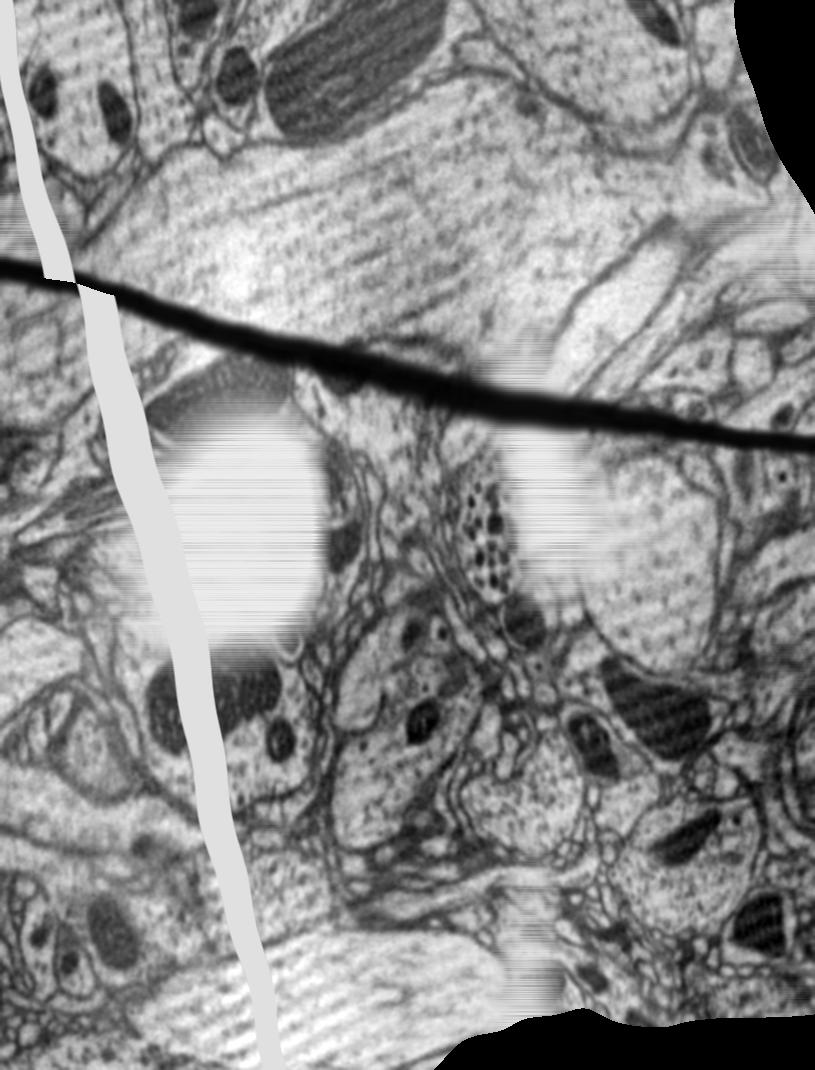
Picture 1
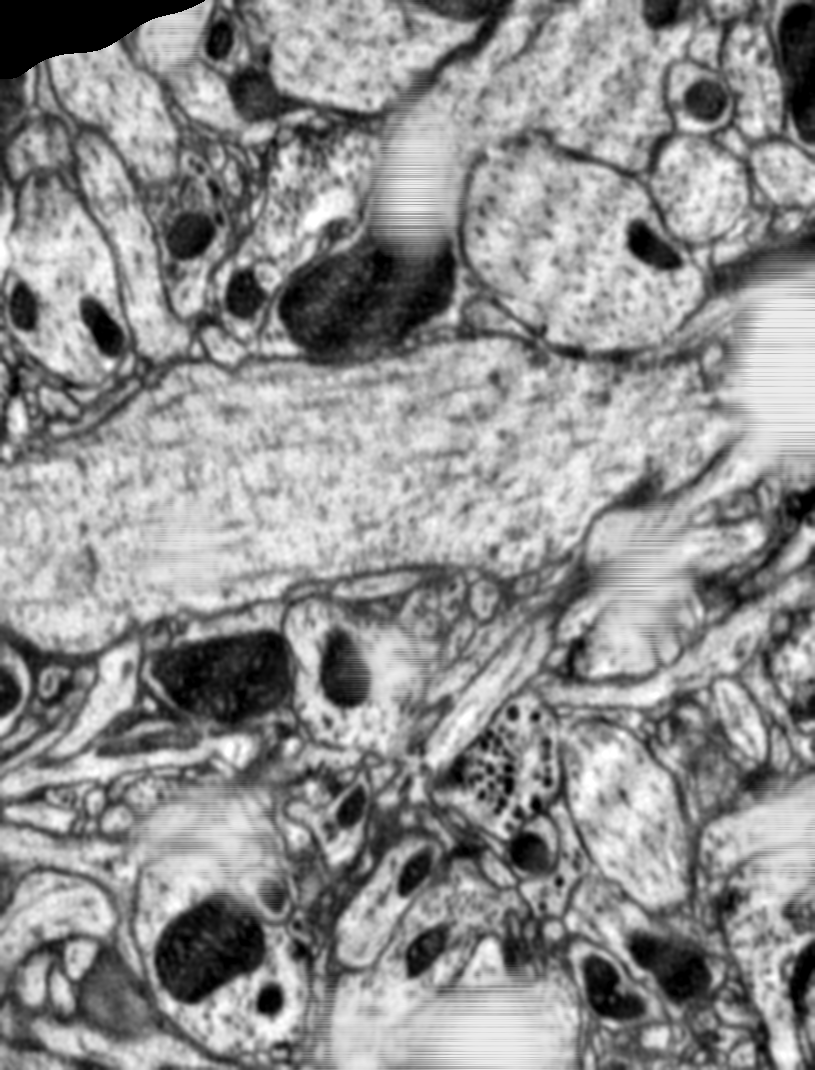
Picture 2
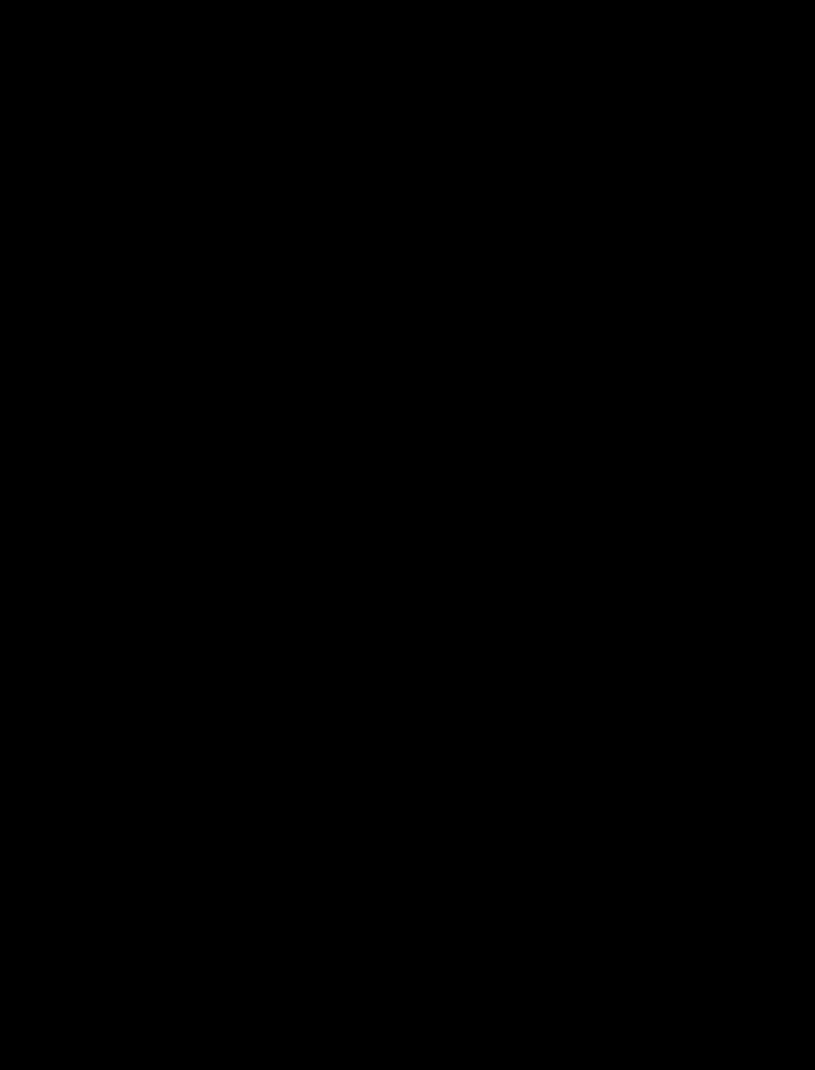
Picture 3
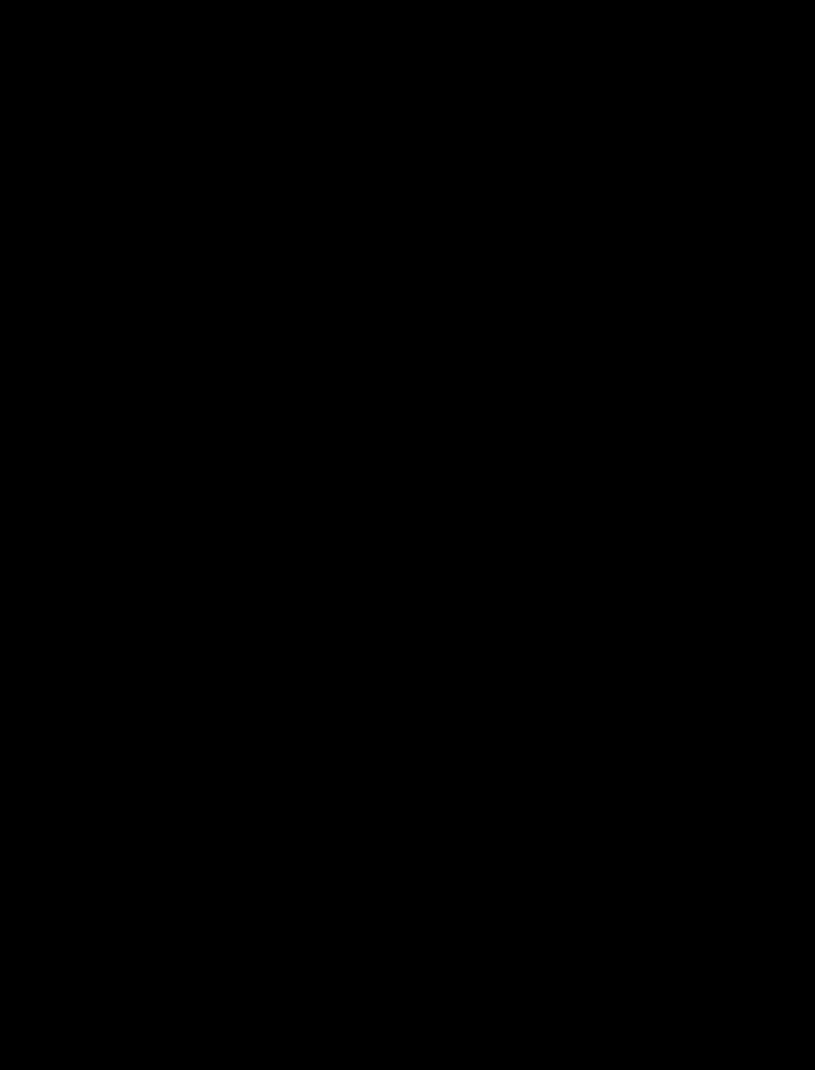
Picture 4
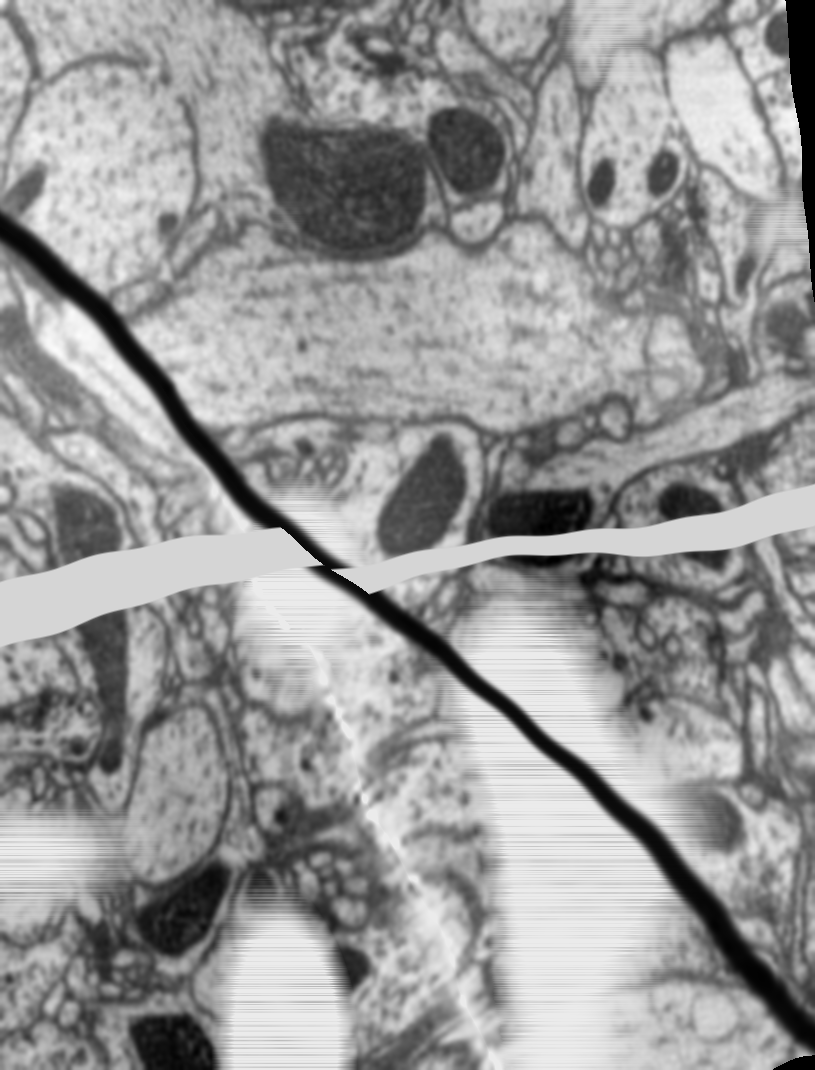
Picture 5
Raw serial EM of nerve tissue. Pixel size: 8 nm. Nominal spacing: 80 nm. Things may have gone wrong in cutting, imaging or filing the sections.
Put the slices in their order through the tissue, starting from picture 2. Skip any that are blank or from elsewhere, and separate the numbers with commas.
2, 1, 5

